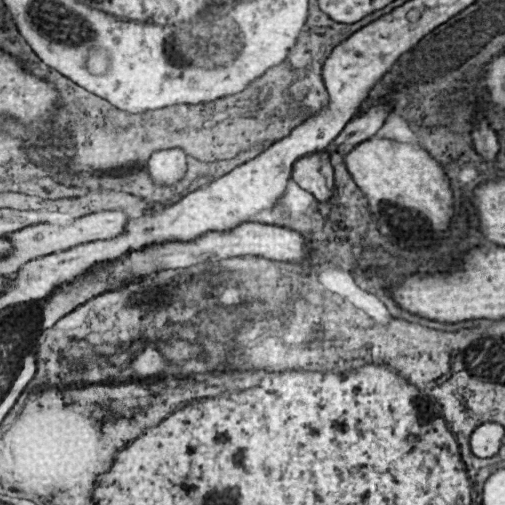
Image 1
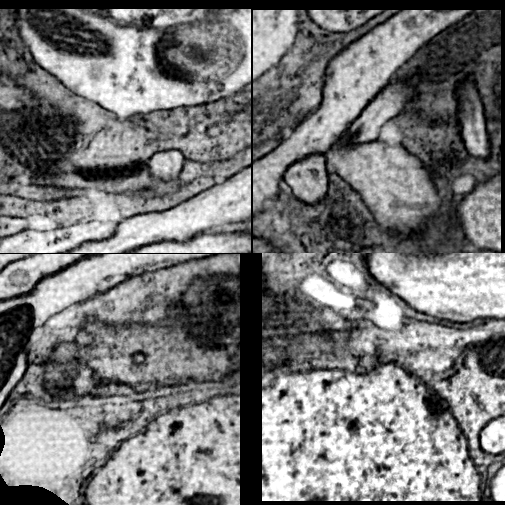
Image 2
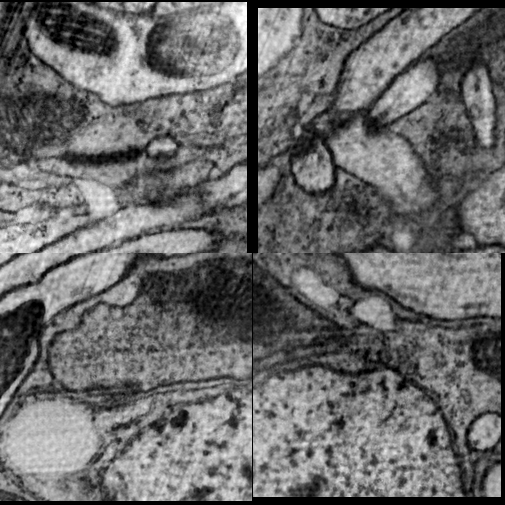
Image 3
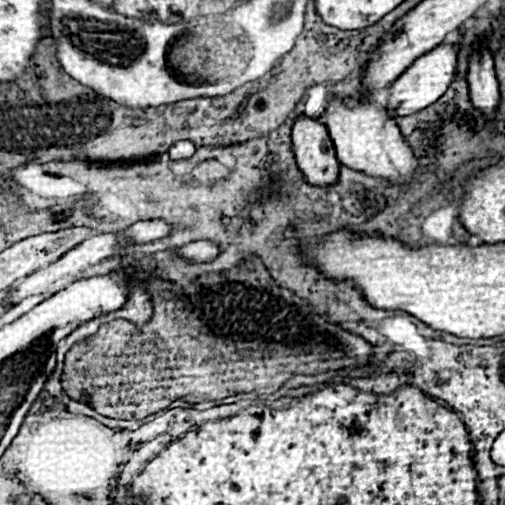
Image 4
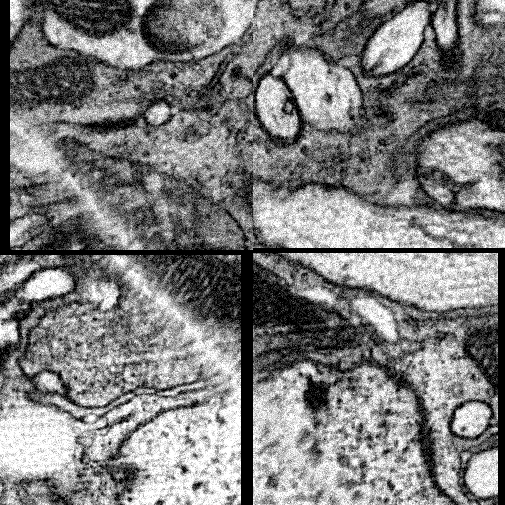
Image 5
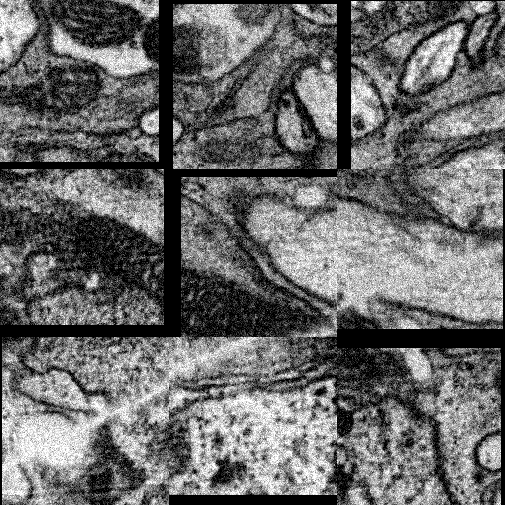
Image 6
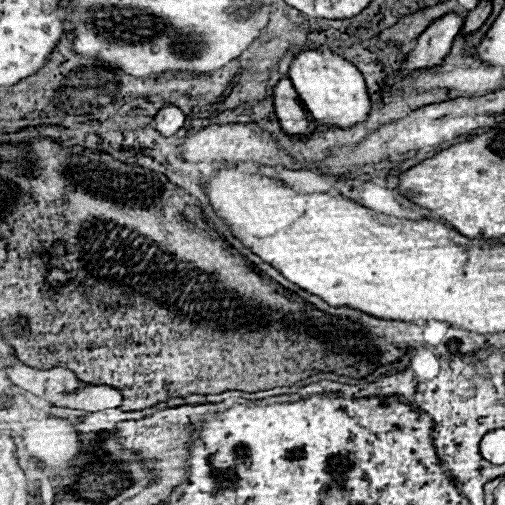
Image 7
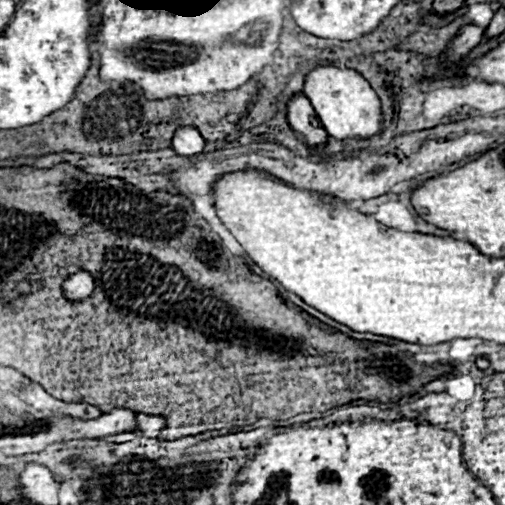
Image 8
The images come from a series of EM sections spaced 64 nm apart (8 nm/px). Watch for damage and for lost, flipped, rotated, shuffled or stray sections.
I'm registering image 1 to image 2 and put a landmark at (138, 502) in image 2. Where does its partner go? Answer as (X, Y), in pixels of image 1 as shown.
(151, 501)

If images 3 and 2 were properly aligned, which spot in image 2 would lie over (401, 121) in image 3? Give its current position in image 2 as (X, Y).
(392, 122)

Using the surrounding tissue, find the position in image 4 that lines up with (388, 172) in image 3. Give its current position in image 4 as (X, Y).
(397, 172)

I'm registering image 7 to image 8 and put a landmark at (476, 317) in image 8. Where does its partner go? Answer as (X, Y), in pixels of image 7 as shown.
(449, 299)

